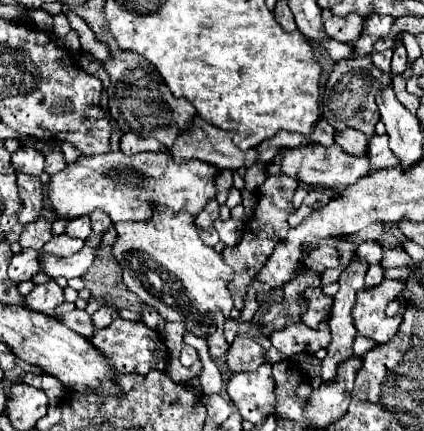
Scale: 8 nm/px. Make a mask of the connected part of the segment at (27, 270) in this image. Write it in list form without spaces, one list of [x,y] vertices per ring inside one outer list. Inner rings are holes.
[[[27,248],[21,254],[15,254],[9,264],[9,278],[23,282],[23,280],[31,280],[35,274],[39,274],[41,260],[37,260],[37,256],[41,256],[41,252],[27,250]]]

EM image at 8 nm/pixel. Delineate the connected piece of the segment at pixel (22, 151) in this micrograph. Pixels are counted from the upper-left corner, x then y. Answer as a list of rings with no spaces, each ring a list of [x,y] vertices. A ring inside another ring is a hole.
[[[21,146],[11,156],[11,164],[17,172],[23,172],[23,174],[29,174],[29,176],[41,176],[41,172],[45,170],[43,154],[37,152],[35,148],[29,148],[29,146]]]

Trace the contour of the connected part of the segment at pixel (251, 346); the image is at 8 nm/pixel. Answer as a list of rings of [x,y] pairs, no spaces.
[[[237,334],[229,352],[227,352],[227,358],[225,358],[225,364],[229,366],[231,372],[247,372],[247,370],[255,370],[257,366],[265,364],[267,362],[267,350],[257,344],[255,338],[247,336],[247,334]]]

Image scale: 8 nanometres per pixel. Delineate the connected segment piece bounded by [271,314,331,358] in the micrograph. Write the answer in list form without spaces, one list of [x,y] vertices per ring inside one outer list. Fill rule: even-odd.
[[[325,316],[325,320],[321,322],[321,326],[317,330],[309,328],[307,324],[289,324],[289,328],[281,330],[281,332],[273,332],[271,334],[271,342],[275,348],[279,348],[281,354],[285,356],[293,356],[297,352],[317,352],[319,348],[325,348],[331,340],[331,332],[329,332],[329,316]]]

